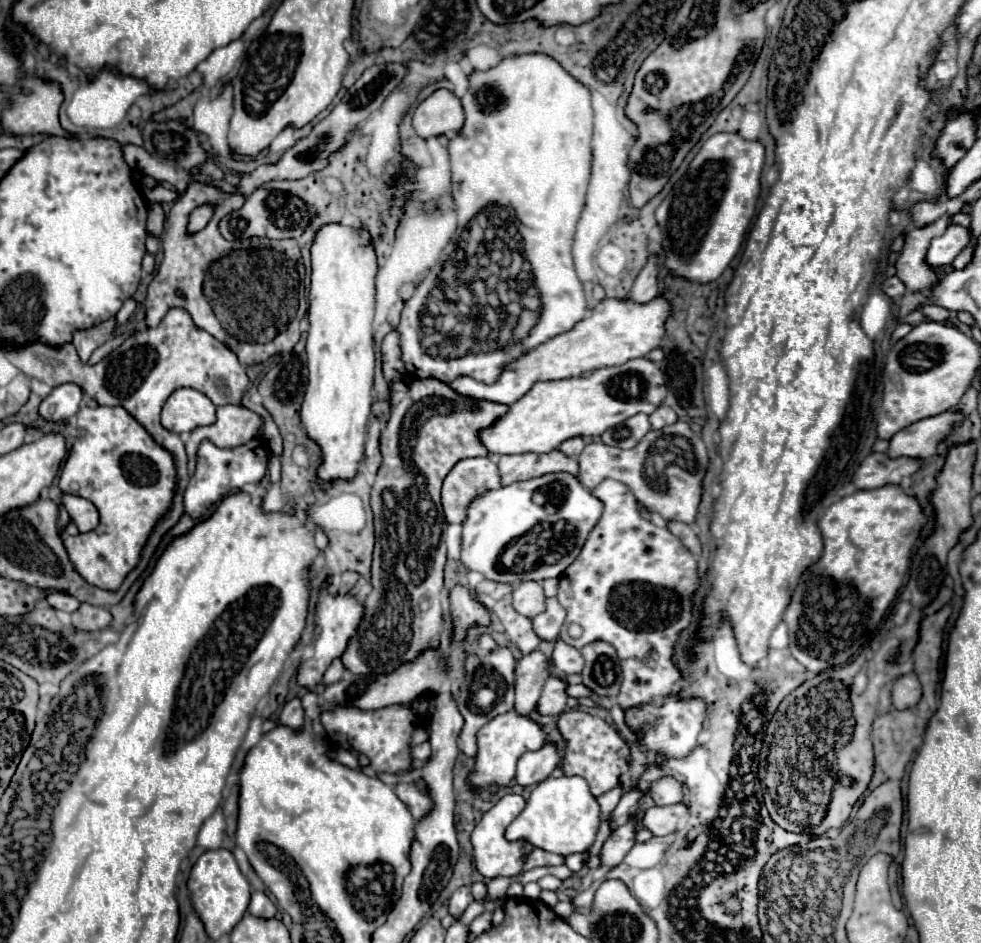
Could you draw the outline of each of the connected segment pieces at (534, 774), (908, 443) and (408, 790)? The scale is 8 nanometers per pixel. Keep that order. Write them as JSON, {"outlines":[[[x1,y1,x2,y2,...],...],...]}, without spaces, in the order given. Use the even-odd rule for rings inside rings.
{"outlines":[[[546,743,538,751,530,751,520,757,516,767,516,781,520,785,534,785,550,777,550,773,560,763,558,751,552,743]],[[948,409,938,415,924,417,892,437,888,455,914,455,920,459,930,459,952,427,962,421,964,415,958,409]],[[408,783,396,785,394,791,396,791,396,795,406,803,406,807,410,809,410,813,414,815,416,821,424,819,424,817,430,813,432,801,430,801,428,795,422,795,420,791,414,791,414,787,410,787]]]}

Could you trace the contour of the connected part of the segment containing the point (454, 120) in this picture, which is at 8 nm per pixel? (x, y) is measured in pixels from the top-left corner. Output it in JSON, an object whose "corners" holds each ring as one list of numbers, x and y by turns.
{"corners":[[448,89,430,93,412,115,412,127,424,139,432,135,454,135,462,129,462,123,464,111,460,99]]}

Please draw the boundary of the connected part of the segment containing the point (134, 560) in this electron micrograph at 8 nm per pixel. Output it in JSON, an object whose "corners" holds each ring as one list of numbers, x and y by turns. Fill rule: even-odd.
{"corners":[[82,407,78,411,78,437,68,451,66,463,60,473,60,489,92,501,100,513,100,523,94,531,78,533,76,537,64,535,64,547,76,565,78,573,90,583,106,591,116,591,124,577,138,565,140,551,154,529,154,523,170,509,174,491,176,491,176,467,172,455,160,447,146,429,124,409,124,407],[128,457,130,481,124,477,124,459]]}

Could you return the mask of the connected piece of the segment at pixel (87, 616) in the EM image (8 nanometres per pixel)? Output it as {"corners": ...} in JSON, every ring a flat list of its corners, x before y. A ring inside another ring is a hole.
{"corners":[[82,603,78,611,72,613,72,625,78,629,78,631,98,631,98,629,104,629,108,627,112,621,112,615,108,609,104,607,94,607,90,603]]}

